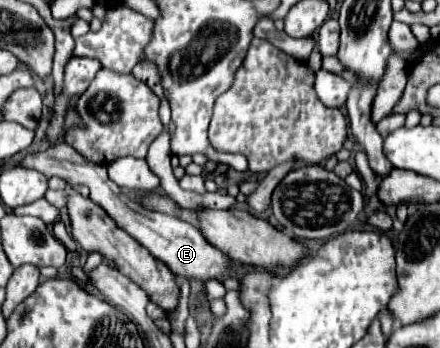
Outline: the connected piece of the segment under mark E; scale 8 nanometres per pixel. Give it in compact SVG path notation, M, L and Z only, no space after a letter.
M65 141L55 147L49 147L43 153L27 155L21 165L27 165L29 169L43 171L43 175L47 175L47 177L57 175L65 181L71 181L73 185L81 185L81 183L87 185L91 189L91 199L97 205L101 205L107 211L107 215L113 217L121 229L125 229L131 237L135 237L141 245L145 245L155 259L163 261L175 275L195 279L195 281L207 281L207 279L217 279L219 275L227 273L229 257L223 251L215 249L193 225L187 225L187 223L183 223L175 217L163 215L163 213L143 209L137 201L133 201L121 193L121 189L109 179L105 165L87 161L85 157L79 157L79 153L75 153L75 149L71 149L71 145L67 145Z

